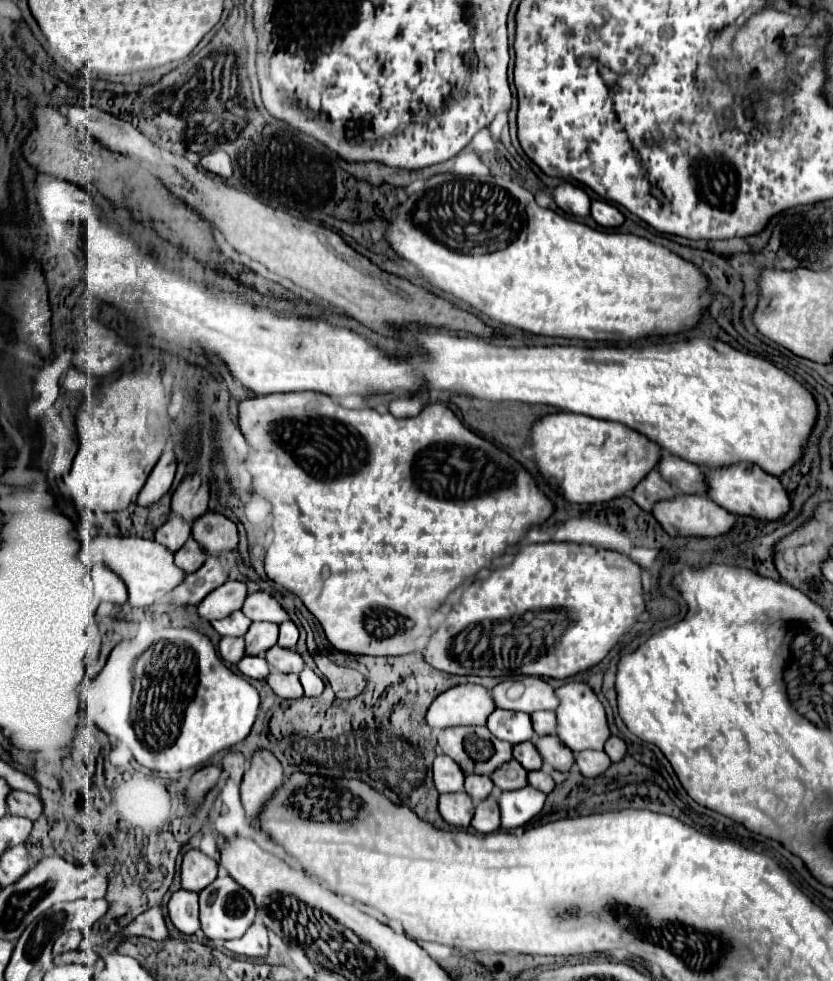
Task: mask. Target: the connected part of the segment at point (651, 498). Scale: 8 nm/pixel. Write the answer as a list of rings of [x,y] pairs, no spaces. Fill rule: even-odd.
[[[653,469],[649,471],[637,485],[635,489],[631,491],[631,499],[645,511],[651,511],[653,503],[659,501],[659,499],[669,499],[673,497],[675,491],[673,487],[669,487],[669,483],[665,483],[661,479],[661,475]]]

